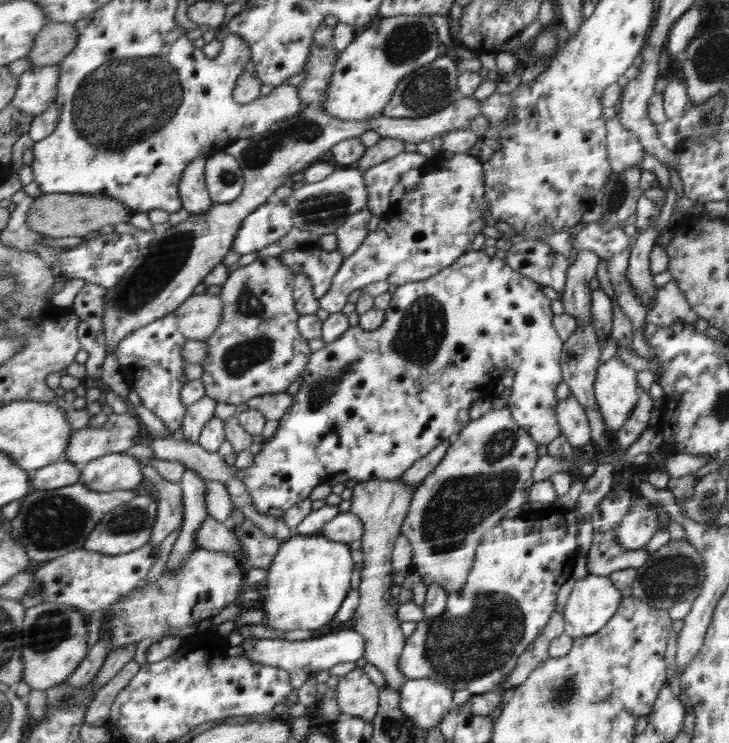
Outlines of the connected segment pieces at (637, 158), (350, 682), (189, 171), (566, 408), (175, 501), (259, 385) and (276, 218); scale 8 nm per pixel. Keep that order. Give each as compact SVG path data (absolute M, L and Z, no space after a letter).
M616 116L610 118L608 129L609 157L614 172L622 172L626 168L639 165L645 150L640 144L638 136L630 130L624 130Z
M356 667L338 682L336 700L340 711L365 721L372 721L380 708L378 689L368 680L363 668Z
M209 156L194 158L184 172L180 182L182 209L192 214L208 213L215 203L209 196L208 184L205 182L205 164Z
M572 395L562 400L557 407L557 422L561 426L561 433L567 437L570 445L581 450L582 444L588 444L590 440L587 415L585 408Z
M144 466L144 470L146 470L145 480L154 482L158 490L160 503L157 506L158 519L152 529L152 541L149 543L161 543L183 523L185 506L182 504L182 489L178 482L164 479L152 466Z
M267 257L254 261L229 273L218 295L224 300L224 317L221 326L212 337L206 338L208 354L202 365L202 380L206 397L216 403L241 405L255 397L286 391L295 380L300 379L313 352L308 341L298 332L300 313L296 309L293 284L296 274L280 257Z
M278 199L254 209L233 242L233 250L238 254L248 254L280 240L294 228L293 211L284 201Z

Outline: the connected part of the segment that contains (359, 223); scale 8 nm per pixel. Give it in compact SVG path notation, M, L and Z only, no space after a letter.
M364 208L349 216L344 224L336 229L336 249L344 255L344 258L350 256L366 238L369 233L368 222L372 215L373 212L370 209Z

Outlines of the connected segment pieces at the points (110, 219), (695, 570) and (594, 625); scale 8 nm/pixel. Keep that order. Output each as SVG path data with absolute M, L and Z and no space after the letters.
M82 193L42 194L38 197L30 214L28 225L39 233L40 237L64 238L64 236L80 236L99 231L102 226L128 223L135 213L116 198L105 194L89 195Z
M671 540L668 545L658 548L650 554L649 560L637 568L636 578L631 586L631 594L641 599L642 602L657 607L658 610L669 610L671 605L680 599L692 603L698 596L706 578L704 561L700 556L697 548L686 540Z
M587 575L574 583L563 610L563 632L573 639L589 637L604 628L620 608L621 588L615 587L610 577Z

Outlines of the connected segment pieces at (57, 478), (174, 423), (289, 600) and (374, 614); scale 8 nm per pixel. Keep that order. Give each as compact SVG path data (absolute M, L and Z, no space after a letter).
M68 460L38 469L34 474L34 490L56 490L81 482L83 466Z
M170 312L126 336L125 340L118 344L115 354L129 389L138 392L142 406L164 421L168 431L174 435L180 432L188 412L180 399L182 387L189 381L185 375L185 355L182 354L187 340L180 329L178 315Z
M294 535L280 545L278 554L267 568L268 592L262 590L262 611L266 613L264 625L283 631L297 628L320 628L328 624L350 592L350 576L354 560L350 545L331 542L324 536Z
M370 479L358 482L353 487L353 495L350 499L351 510L356 513L364 526L362 536L363 567L361 568L361 582L359 592L359 604L352 616L356 631L364 639L364 658L373 664L384 675L387 686L392 690L399 690L406 682L400 667L401 654L404 652L408 636L401 630L401 620L397 614L394 600L390 596L390 560L392 560L392 548L396 540L401 536L401 527L408 516L410 505L413 502L416 485L408 485L396 479Z

